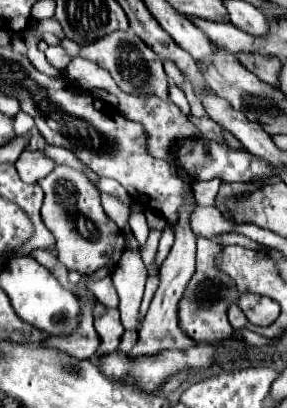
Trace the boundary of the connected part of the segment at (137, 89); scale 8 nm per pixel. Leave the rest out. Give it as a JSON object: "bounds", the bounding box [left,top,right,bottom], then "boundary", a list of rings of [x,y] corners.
{"bounds":[79,29,169,99],"boundary":[[[131,29],[127,31],[113,31],[111,35],[105,35],[103,39],[97,39],[95,43],[89,43],[87,47],[81,47],[79,57],[95,61],[99,67],[107,69],[115,83],[121,87],[121,91],[129,95],[157,95],[161,99],[169,97],[167,91],[167,75],[163,71],[163,61],[159,55],[155,55]]]}

